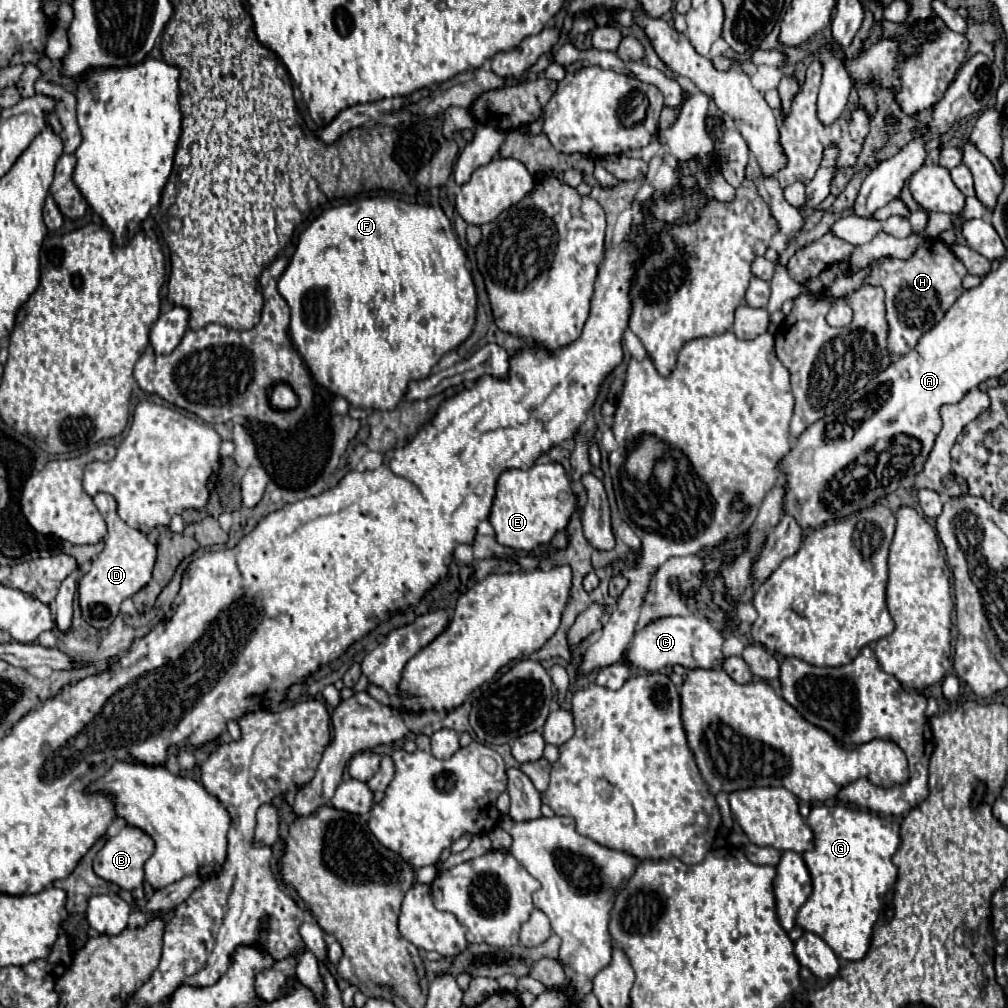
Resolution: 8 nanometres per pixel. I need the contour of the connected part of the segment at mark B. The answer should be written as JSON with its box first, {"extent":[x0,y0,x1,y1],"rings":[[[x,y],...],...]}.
{"extent":[93,825,155,891],"rings":[[[127,825],[97,853],[93,869],[105,881],[131,891],[143,885],[143,865],[153,855],[153,849],[155,843],[145,831]]]}

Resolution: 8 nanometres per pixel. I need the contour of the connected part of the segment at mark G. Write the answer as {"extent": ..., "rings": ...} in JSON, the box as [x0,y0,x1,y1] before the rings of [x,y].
{"extent":[797,805,899,961],"rings":[[[813,805],[805,821],[815,835],[815,847],[803,853],[811,873],[813,893],[801,905],[797,925],[819,935],[837,957],[857,961],[865,957],[883,899],[897,881],[897,867],[891,863],[891,857],[899,847],[899,835],[877,813],[845,805]]]}

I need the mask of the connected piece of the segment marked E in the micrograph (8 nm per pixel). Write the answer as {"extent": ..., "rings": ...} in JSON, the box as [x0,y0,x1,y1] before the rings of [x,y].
{"extent":[489,463,575,553],"rings":[[[539,463],[527,471],[507,469],[501,473],[489,521],[501,545],[529,553],[539,545],[547,545],[559,531],[565,531],[573,511],[575,495],[565,469],[559,463]]]}

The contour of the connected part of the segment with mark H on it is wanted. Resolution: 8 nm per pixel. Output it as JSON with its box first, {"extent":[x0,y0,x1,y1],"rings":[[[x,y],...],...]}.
{"extent":[865,239,965,355],"rings":[[[927,239],[909,261],[883,259],[873,267],[865,283],[881,285],[885,289],[891,355],[909,353],[917,345],[919,337],[943,319],[947,309],[963,293],[961,281],[965,275],[965,265],[961,265],[961,261],[953,257],[951,249],[941,239]]]}

